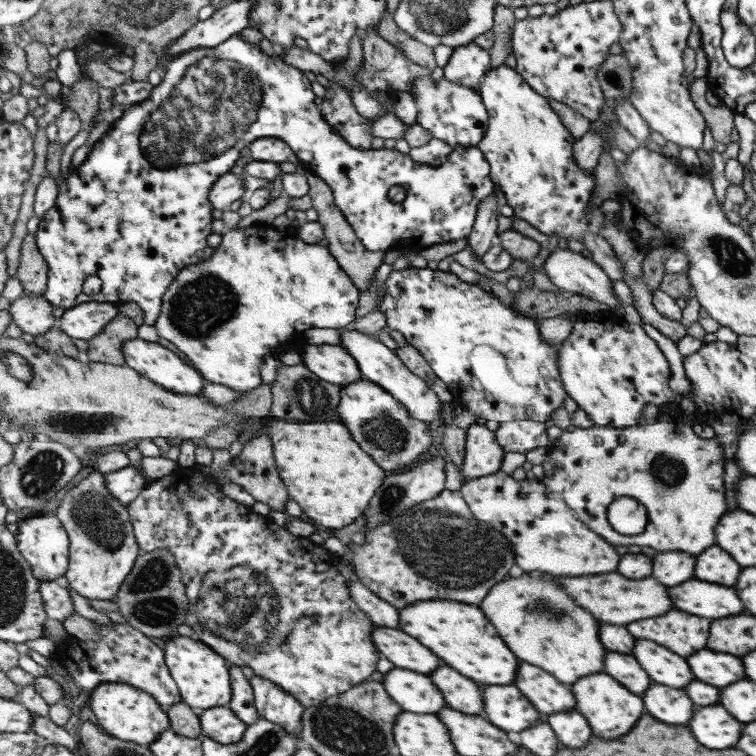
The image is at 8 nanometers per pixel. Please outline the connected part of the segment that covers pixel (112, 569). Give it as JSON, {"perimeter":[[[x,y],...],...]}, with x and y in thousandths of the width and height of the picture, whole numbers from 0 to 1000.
{"perimeter":[[[124,622],[93,646],[71,680],[85,692],[95,714],[91,754],[86,770],[118,794],[151,795],[187,734],[168,671],[149,656],[140,627]]]}

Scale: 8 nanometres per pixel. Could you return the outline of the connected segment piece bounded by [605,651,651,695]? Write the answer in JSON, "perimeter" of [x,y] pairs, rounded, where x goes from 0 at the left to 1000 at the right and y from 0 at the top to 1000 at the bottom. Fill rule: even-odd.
{"perimeter":[[[806,861],[803,873],[804,885],[800,886],[802,892],[810,893],[820,903],[825,903],[837,918],[849,919],[849,915],[854,914],[861,899],[856,896],[853,886],[845,882],[845,877],[836,865],[828,866]]]}

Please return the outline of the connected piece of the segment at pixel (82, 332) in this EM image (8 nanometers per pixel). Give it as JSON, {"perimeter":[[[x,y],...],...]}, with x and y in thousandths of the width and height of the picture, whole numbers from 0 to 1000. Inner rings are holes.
{"perimeter":[[[128,398],[108,399],[106,403],[83,413],[79,418],[79,434],[95,447],[116,452],[120,447],[134,444],[144,426],[156,415],[155,402]]]}

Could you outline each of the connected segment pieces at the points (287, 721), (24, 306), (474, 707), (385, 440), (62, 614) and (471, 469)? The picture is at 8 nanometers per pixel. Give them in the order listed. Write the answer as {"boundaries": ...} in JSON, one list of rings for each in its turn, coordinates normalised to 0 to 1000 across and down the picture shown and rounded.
{"boundaries":[[[[335,894],[332,902],[344,950],[370,958],[382,971],[397,975],[405,934],[374,909],[356,899]]],[[[48,390],[17,397],[9,411],[16,415],[17,427],[30,442],[49,447],[62,442],[75,429],[70,406],[71,402],[58,390]]],[[[586,880],[575,892],[569,892],[573,903],[581,909],[586,917],[594,935],[608,939],[615,944],[639,946],[640,942],[640,914],[639,907],[626,902],[623,897],[615,896],[612,892],[594,884],[594,880]]],[[[483,500],[452,511],[447,544],[451,558],[467,569],[467,579],[472,579],[513,626],[529,626],[560,610],[560,601],[565,601],[573,587],[562,557],[544,549],[540,538],[512,515]]],[[[54,769],[54,787],[58,788],[60,803],[63,804],[65,817],[83,823],[87,817],[94,816],[98,810],[102,811],[97,800],[97,790],[82,769]]],[[[638,557],[618,569],[616,607],[612,630],[620,634],[663,624],[668,594],[657,585],[656,570],[647,569]]]]}

